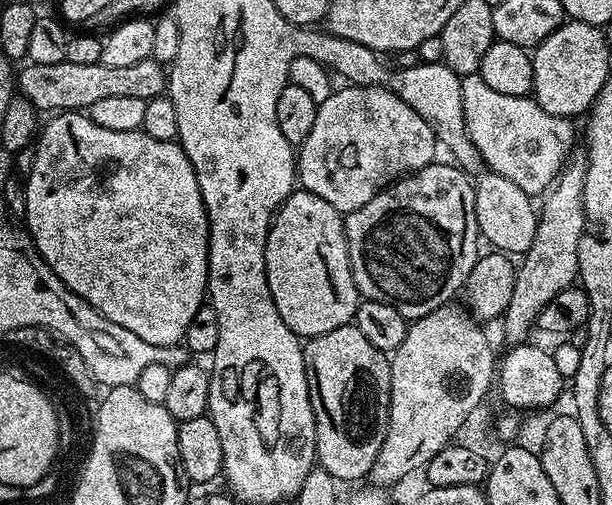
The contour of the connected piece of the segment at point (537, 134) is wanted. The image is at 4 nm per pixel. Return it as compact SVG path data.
M478 74L462 79L462 110L468 137L491 171L510 178L514 186L536 198L552 187L556 175L573 155L571 119L546 114L531 95L498 94Z

